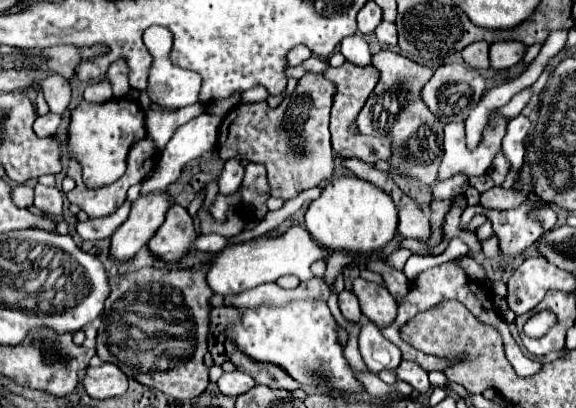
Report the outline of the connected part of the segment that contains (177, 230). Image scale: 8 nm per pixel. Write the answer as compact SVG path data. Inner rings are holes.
M172 205L166 213L166 221L148 241L148 249L160 257L162 261L178 261L192 249L192 241L196 239L196 231L192 225L192 217L180 205Z

